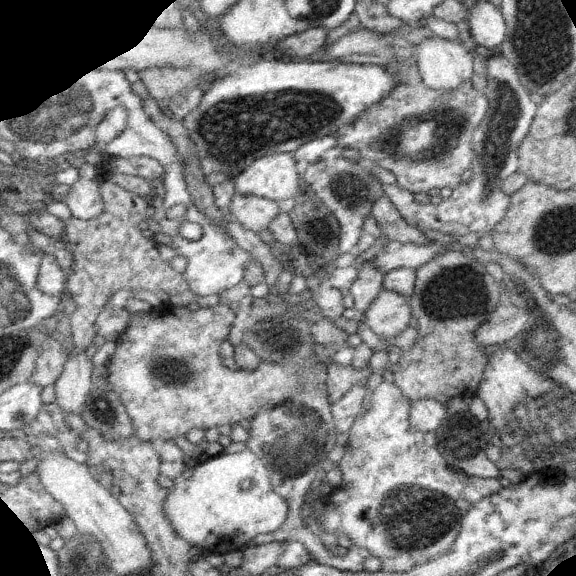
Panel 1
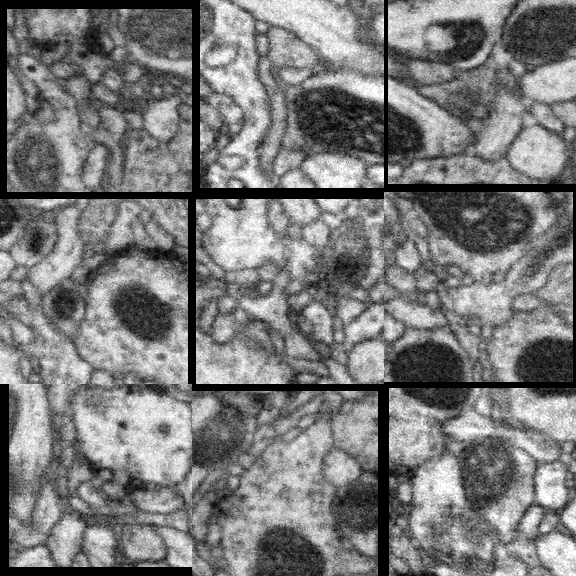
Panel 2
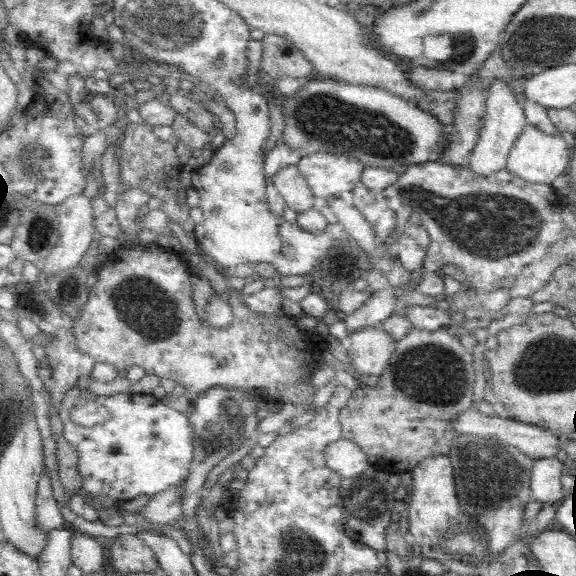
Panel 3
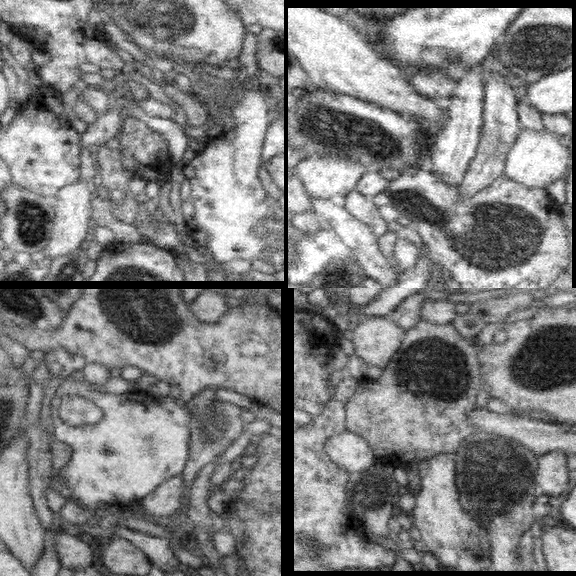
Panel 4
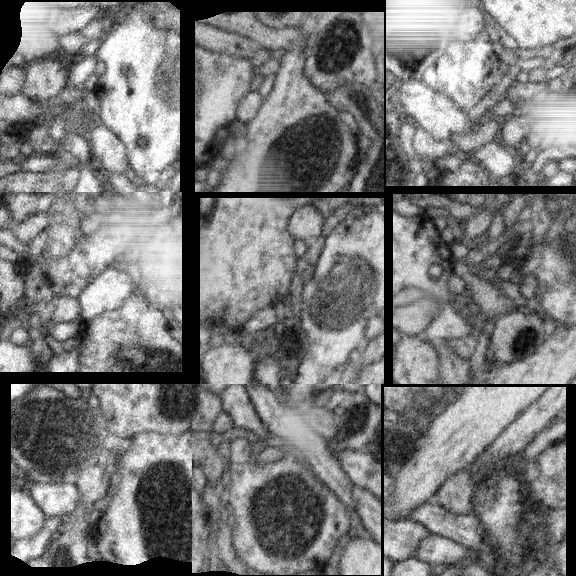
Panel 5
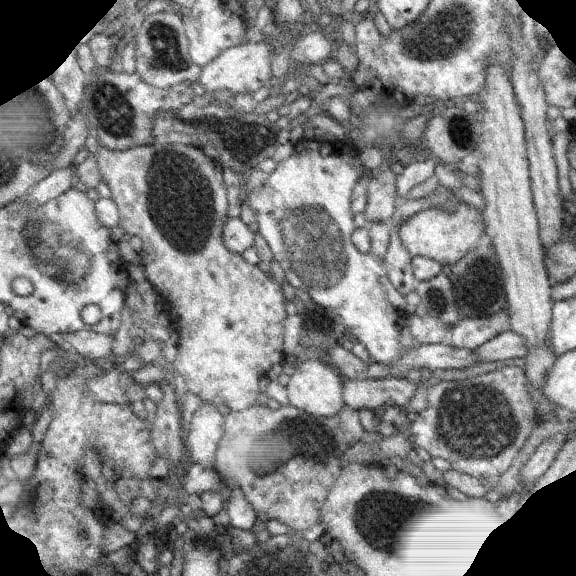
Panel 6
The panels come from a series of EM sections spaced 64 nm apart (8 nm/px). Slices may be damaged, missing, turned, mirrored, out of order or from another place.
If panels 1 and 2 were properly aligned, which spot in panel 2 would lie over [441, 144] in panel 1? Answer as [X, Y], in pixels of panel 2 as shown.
[488, 232]

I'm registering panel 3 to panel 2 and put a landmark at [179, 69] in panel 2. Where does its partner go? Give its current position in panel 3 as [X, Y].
[173, 61]

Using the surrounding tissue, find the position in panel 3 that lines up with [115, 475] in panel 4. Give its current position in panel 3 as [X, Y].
[123, 474]

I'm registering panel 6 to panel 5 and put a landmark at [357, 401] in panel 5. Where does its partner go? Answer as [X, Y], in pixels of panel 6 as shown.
[424, 294]

